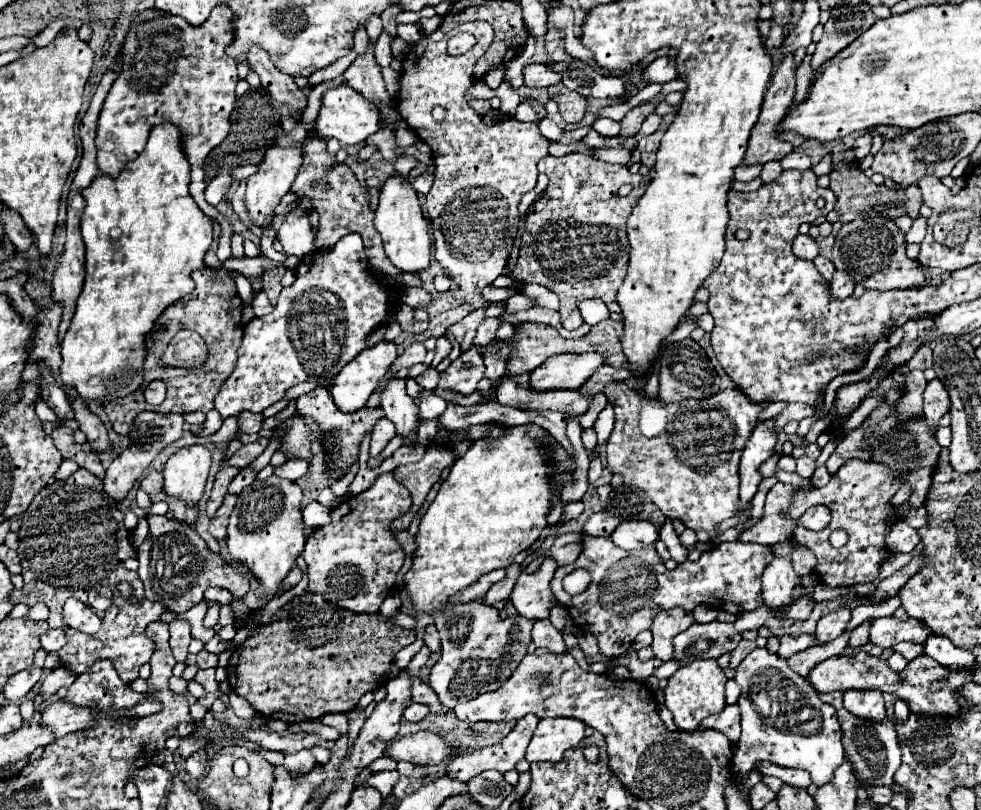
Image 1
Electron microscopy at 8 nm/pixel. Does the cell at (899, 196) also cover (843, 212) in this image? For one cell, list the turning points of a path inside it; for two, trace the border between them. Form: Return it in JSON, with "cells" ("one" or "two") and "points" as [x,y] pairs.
{"cells":"one","points":[[869,200]]}

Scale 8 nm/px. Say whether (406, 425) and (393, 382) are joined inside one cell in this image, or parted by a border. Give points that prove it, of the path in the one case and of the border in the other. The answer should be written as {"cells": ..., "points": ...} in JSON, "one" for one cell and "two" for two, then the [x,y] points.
{"cells":"one","points":[[408,418]]}

